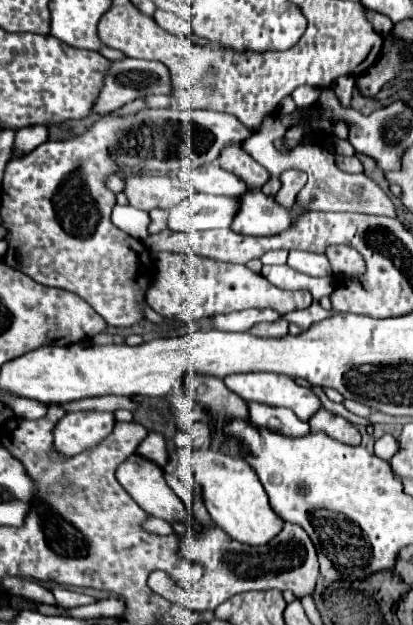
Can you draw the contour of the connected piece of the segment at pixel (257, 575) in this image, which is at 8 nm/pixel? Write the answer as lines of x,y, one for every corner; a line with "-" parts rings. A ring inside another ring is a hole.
286,523
284,529
262,547
250,547
222,535
222,529
214,527
212,531
196,533
190,531
184,535
182,555
190,563
200,563
204,567
204,581
208,585
208,609
216,609
220,603
230,599
236,593
252,589
290,589
296,599
314,595
318,583
318,557
314,545
306,531
300,525
-
214,547
220,547
220,571
214,571

